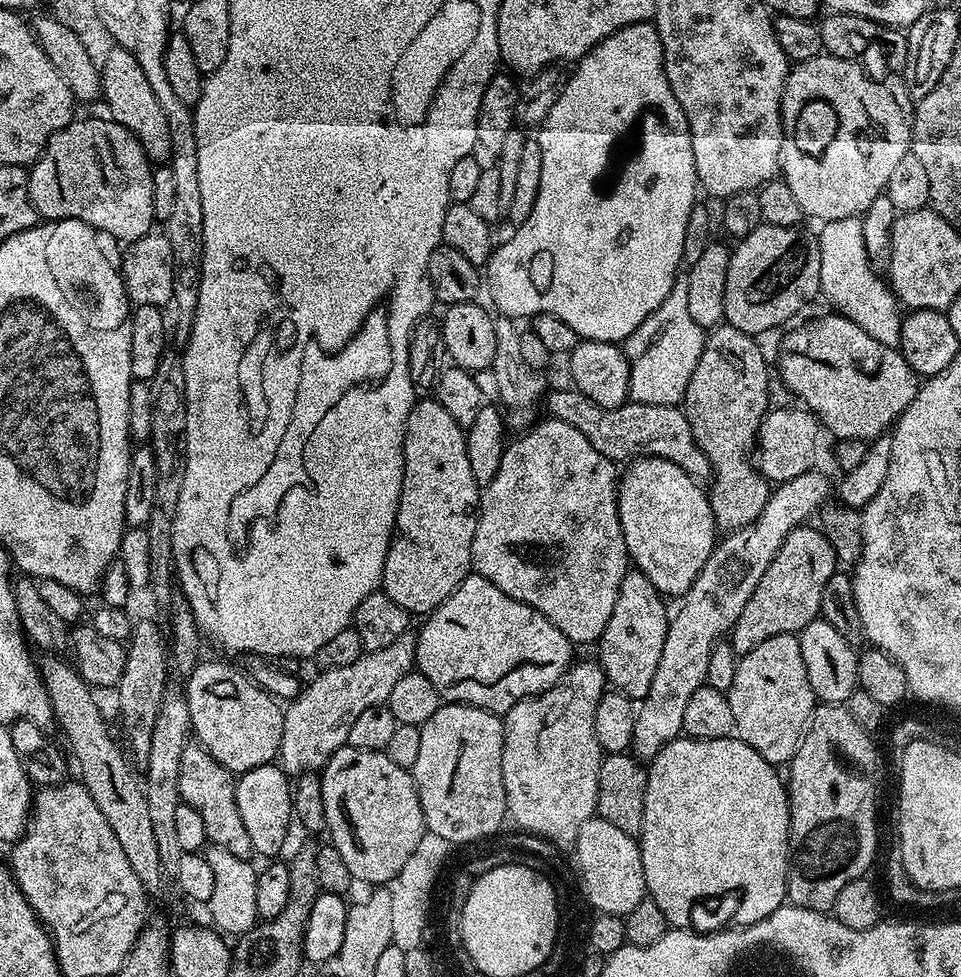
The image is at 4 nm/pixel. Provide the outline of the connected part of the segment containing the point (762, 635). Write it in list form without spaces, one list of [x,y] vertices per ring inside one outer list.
[[[805,522],[786,534],[778,554],[774,554],[774,562],[766,566],[766,574],[762,574],[758,586],[754,586],[750,602],[746,602],[742,614],[738,614],[738,622],[734,622],[730,633],[732,651],[737,657],[750,654],[750,650],[762,646],[766,638],[798,634],[820,616],[822,590],[838,570],[838,561],[827,532],[812,526]]]

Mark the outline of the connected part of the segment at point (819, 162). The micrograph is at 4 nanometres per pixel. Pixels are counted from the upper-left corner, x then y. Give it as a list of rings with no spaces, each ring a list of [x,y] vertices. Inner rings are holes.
[[[821,54],[809,60],[799,61],[789,71],[784,83],[784,93],[780,99],[780,171],[786,186],[790,186],[794,198],[798,201],[801,213],[805,217],[813,216],[817,222],[825,222],[834,219],[850,219],[859,217],[867,212],[881,194],[887,189],[890,182],[890,174],[894,171],[894,166],[902,162],[902,158],[909,155],[912,147],[912,113],[914,111],[914,101],[909,96],[907,89],[899,79],[888,80],[883,84],[880,80],[871,80],[864,76],[862,69],[856,65],[855,59],[843,60],[837,56]]]

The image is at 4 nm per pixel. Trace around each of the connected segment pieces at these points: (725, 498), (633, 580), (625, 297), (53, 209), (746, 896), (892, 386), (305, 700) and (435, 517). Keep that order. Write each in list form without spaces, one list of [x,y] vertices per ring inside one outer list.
[[[727,322],[711,329],[704,341],[702,358],[698,358],[694,374],[690,374],[690,386],[686,386],[686,394],[682,401],[684,413],[690,422],[690,430],[694,434],[694,442],[698,442],[702,454],[712,467],[710,499],[716,526],[720,530],[735,530],[753,524],[762,514],[770,495],[769,481],[754,467],[756,436],[760,432],[760,424],[770,411],[768,364],[764,361],[764,352],[756,340],[759,339],[753,333],[738,330]]]
[[[629,570],[622,578],[618,602],[614,602],[610,622],[606,622],[606,630],[602,630],[598,641],[598,663],[604,671],[605,681],[634,702],[643,701],[650,690],[650,682],[654,682],[658,661],[662,658],[662,642],[666,642],[666,630],[670,623],[670,612],[664,609],[664,604],[665,597],[660,595],[646,574]]]
[[[645,22],[631,24],[602,42],[595,44],[581,60],[575,61],[576,73],[569,75],[564,81],[564,89],[550,109],[550,114],[538,126],[534,139],[542,146],[542,182],[538,182],[538,198],[534,202],[534,210],[530,210],[530,218],[526,222],[515,225],[512,237],[504,245],[497,247],[486,265],[486,292],[492,295],[491,307],[504,318],[525,316],[531,318],[542,314],[554,314],[554,318],[562,318],[570,330],[576,332],[580,340],[597,340],[620,344],[627,340],[662,302],[666,302],[666,294],[678,279],[679,268],[682,268],[684,255],[682,242],[686,238],[686,222],[690,218],[690,210],[698,202],[698,181],[694,166],[694,150],[690,130],[686,122],[686,114],[682,106],[678,106],[678,98],[674,98],[674,90],[670,90],[670,82],[664,69],[664,51],[660,35],[655,23]]]
[[[103,118],[104,120],[80,120],[73,119],[67,128],[63,128],[60,132],[55,132],[48,140],[48,145],[44,147],[38,159],[31,165],[28,172],[28,193],[32,199],[32,204],[36,207],[37,217],[49,220],[81,220],[90,226],[94,226],[98,230],[102,230],[106,234],[110,234],[118,242],[131,242],[142,238],[144,235],[151,233],[152,219],[156,216],[156,188],[152,185],[153,165],[150,163],[146,153],[142,150],[142,146],[130,134],[130,130],[123,128],[118,121],[111,118]]]
[[[677,738],[671,740],[658,755],[653,756],[648,768],[648,785],[644,799],[644,825],[638,837],[642,870],[644,871],[644,886],[647,895],[662,910],[669,925],[676,930],[688,930],[693,927],[696,903],[699,900],[708,900],[712,908],[732,908],[731,923],[736,926],[756,924],[766,919],[774,910],[778,910],[784,903],[788,894],[788,862],[790,849],[788,847],[788,790],[785,781],[777,769],[758,750],[746,746],[738,738],[725,738],[723,740],[697,740],[695,738]]]
[[[841,314],[820,316],[784,336],[780,344],[780,380],[797,396],[799,403],[816,415],[825,433],[833,432],[836,440],[858,438],[873,441],[885,435],[914,402],[921,381],[908,365],[899,347],[891,348],[867,334],[866,330]]]
[[[415,631],[403,632],[390,646],[383,650],[365,652],[358,662],[350,662],[350,666],[323,669],[312,681],[305,683],[297,694],[283,709],[282,742],[278,763],[289,777],[299,778],[311,770],[323,769],[328,759],[339,748],[348,743],[350,726],[354,726],[354,718],[362,714],[362,710],[370,710],[370,706],[378,706],[388,701],[390,690],[402,677],[413,671],[416,662]]]
[[[420,398],[413,403],[404,431],[404,477],[396,530],[386,554],[382,581],[382,591],[410,614],[431,614],[439,604],[446,602],[446,598],[450,598],[450,594],[456,592],[456,587],[473,571],[472,543],[482,488],[470,471],[465,435],[465,429],[460,428],[446,410],[442,410],[436,399]]]

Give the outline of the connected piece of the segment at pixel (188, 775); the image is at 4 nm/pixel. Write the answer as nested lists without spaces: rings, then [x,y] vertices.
[[[189,742],[182,750],[181,769],[178,773],[178,790],[180,799],[185,804],[194,806],[198,814],[202,814],[202,822],[206,825],[206,834],[215,847],[230,850],[234,858],[252,860],[254,853],[250,842],[250,833],[242,823],[242,814],[238,814],[236,801],[237,777],[226,766],[222,766],[204,748],[195,742]]]

